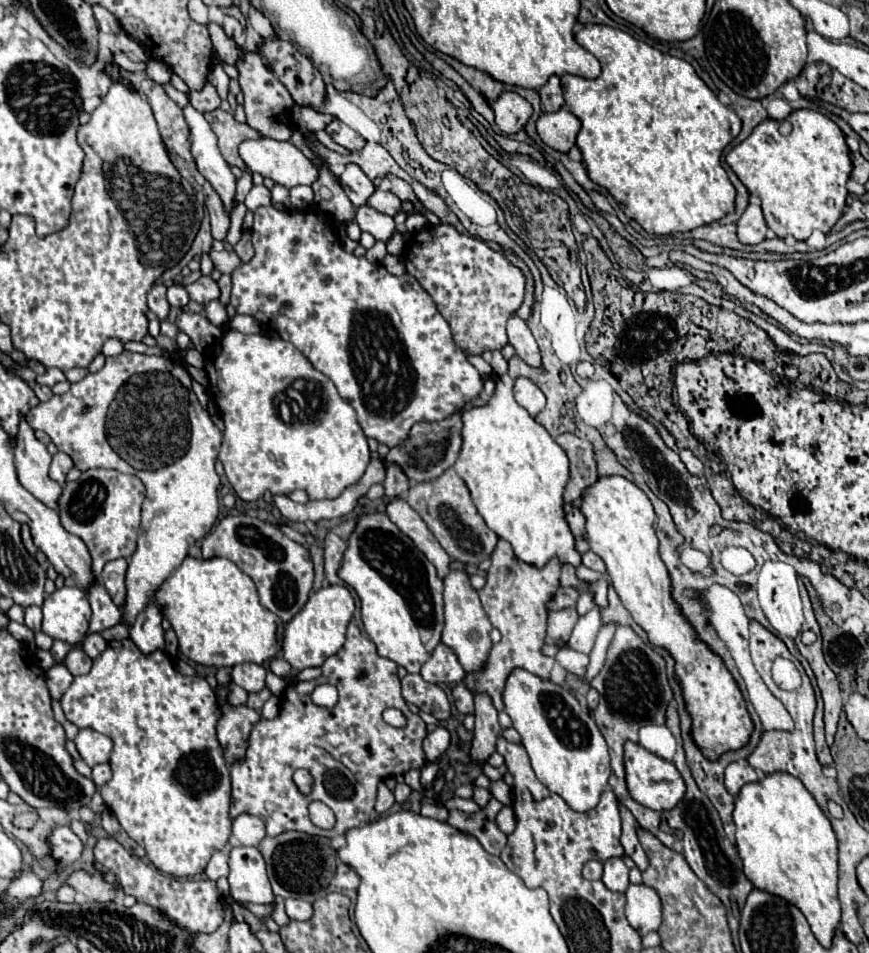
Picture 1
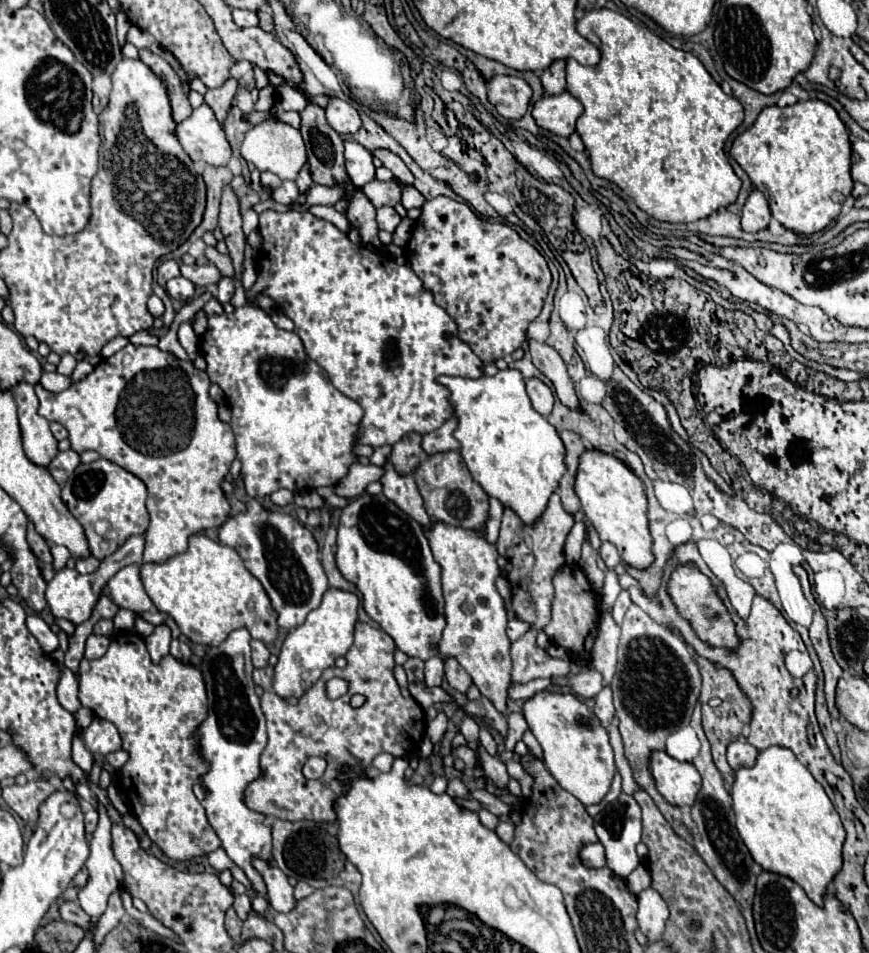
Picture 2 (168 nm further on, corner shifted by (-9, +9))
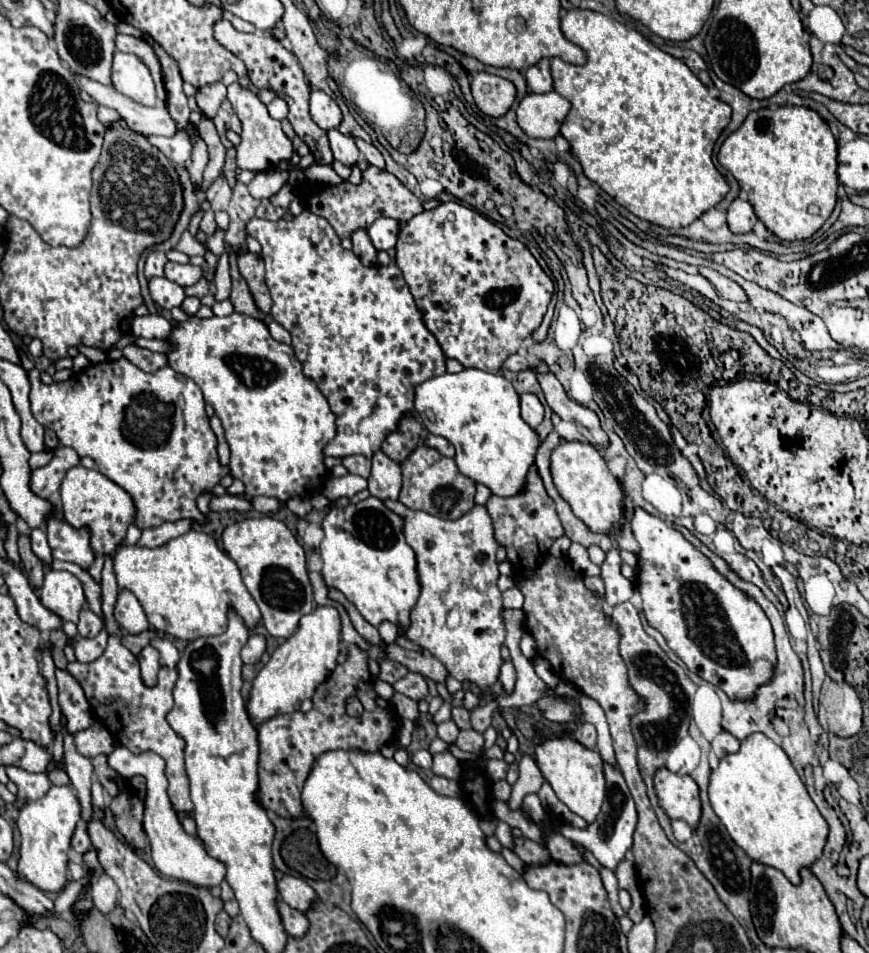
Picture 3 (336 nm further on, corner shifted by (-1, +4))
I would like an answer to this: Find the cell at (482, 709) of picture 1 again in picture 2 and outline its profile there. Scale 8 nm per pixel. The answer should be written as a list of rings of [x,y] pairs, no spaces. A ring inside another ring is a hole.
[[[433,522],[431,530],[425,530],[433,556],[443,568],[443,594],[445,594],[445,614],[447,614],[447,626],[443,630],[443,640],[439,644],[439,654],[453,656],[473,678],[473,684],[479,688],[479,692],[489,698],[489,702],[495,706],[497,712],[505,714],[507,710],[507,690],[511,686],[511,656],[509,656],[509,638],[505,634],[507,628],[507,612],[503,598],[499,596],[495,588],[495,578],[499,576],[497,566],[497,548],[491,546],[485,538],[477,536],[471,530],[463,530],[457,526],[449,526],[443,522]]]

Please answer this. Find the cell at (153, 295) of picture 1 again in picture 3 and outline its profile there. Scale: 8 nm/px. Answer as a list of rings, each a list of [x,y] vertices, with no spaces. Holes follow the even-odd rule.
[[[151,251],[147,255],[147,261],[145,261],[145,277],[151,279],[151,277],[163,277],[163,267],[167,263],[167,257],[163,251]]]

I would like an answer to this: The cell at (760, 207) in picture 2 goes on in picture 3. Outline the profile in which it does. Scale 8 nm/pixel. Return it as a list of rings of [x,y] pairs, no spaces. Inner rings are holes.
[[[737,197],[727,209],[727,225],[733,233],[749,233],[757,223],[757,215],[747,199]]]

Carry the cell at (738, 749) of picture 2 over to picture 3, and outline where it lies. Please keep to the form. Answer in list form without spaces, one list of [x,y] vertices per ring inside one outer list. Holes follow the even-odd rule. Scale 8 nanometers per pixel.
[[[721,731],[715,735],[715,739],[711,741],[711,749],[715,751],[715,755],[721,759],[727,753],[735,753],[739,751],[739,741],[729,733],[729,731]]]

